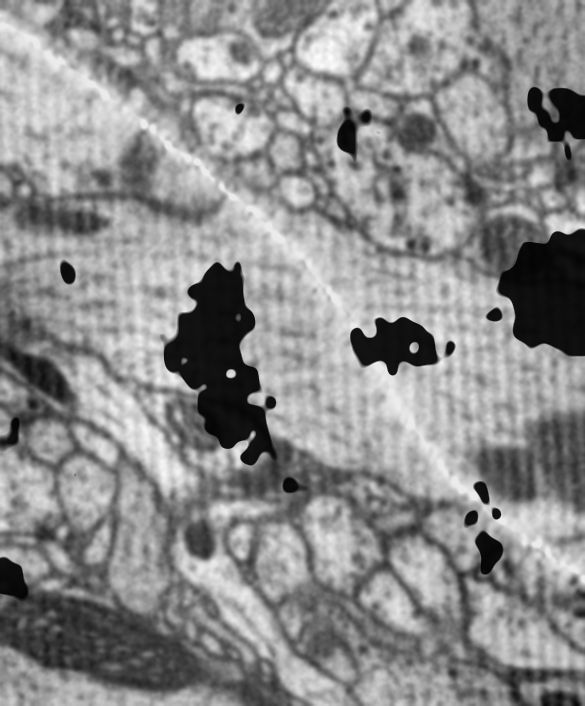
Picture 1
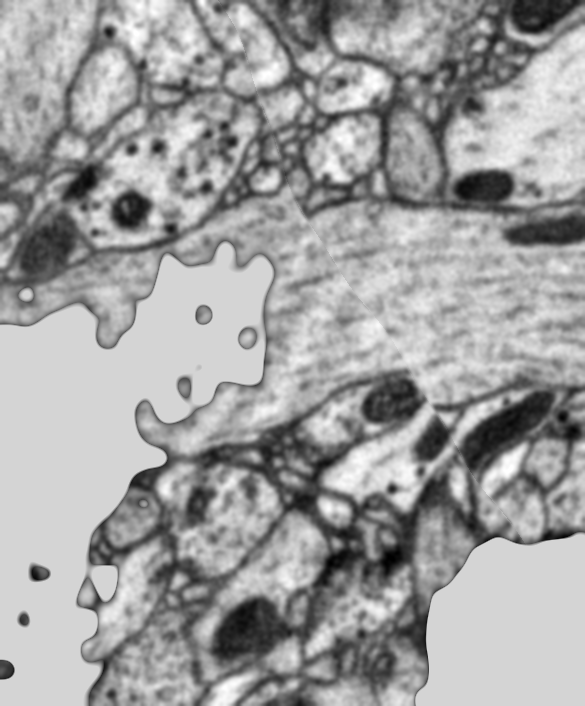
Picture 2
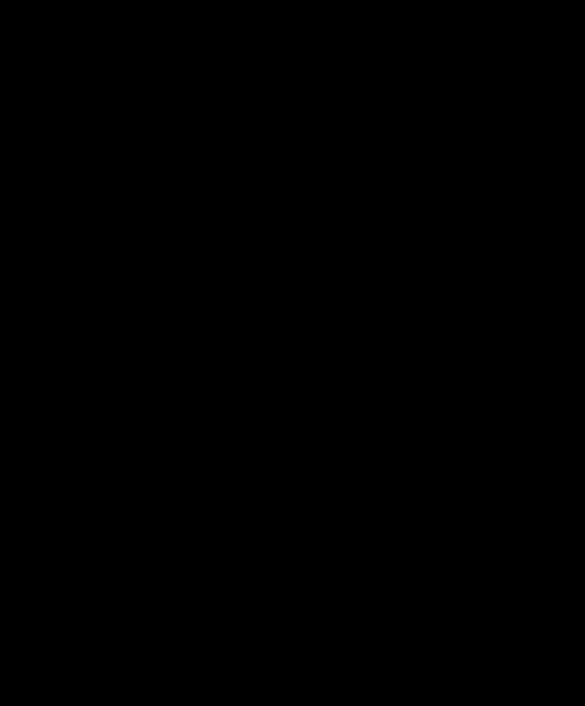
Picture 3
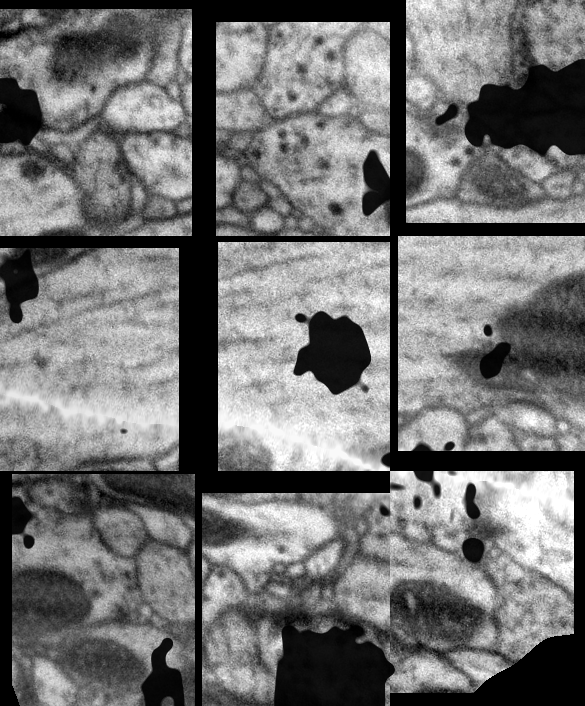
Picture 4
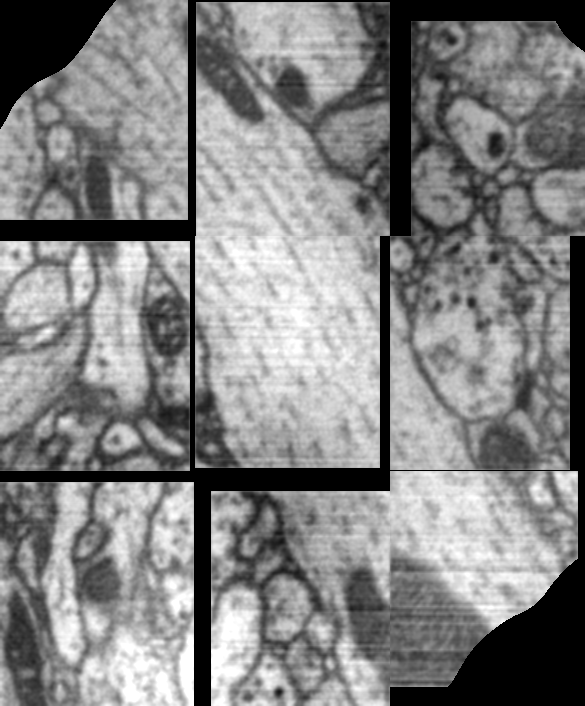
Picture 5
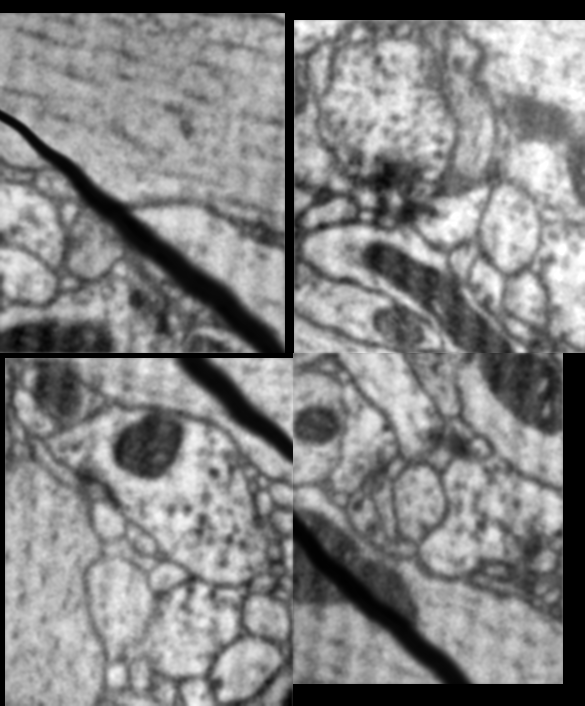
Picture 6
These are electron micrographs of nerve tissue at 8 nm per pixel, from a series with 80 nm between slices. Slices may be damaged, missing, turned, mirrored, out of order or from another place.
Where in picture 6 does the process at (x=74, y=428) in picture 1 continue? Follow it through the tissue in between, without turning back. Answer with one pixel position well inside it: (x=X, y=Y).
(x=488, y=283)

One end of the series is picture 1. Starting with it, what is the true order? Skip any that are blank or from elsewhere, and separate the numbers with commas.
1, 5, 2, 4, 6

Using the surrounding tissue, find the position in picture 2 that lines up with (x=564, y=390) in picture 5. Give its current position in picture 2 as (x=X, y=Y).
(x=56, y=154)

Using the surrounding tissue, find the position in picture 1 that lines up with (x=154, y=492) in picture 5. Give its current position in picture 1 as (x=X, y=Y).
(x=299, y=548)

